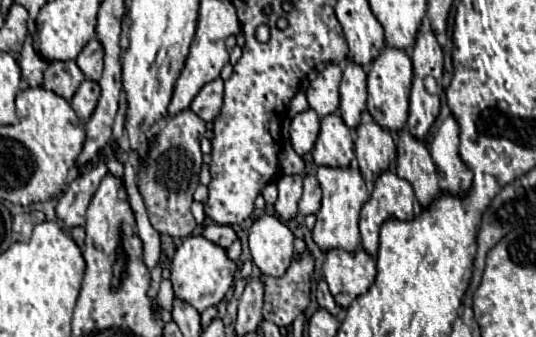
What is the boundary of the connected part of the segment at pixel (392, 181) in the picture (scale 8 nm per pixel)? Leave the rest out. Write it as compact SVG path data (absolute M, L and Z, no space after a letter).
M384 171L374 181L374 189L370 193L370 199L362 205L360 211L360 235L362 235L362 247L376 257L378 251L378 233L380 225L388 217L396 219L412 219L414 203L414 189L412 185L398 177L392 171Z

